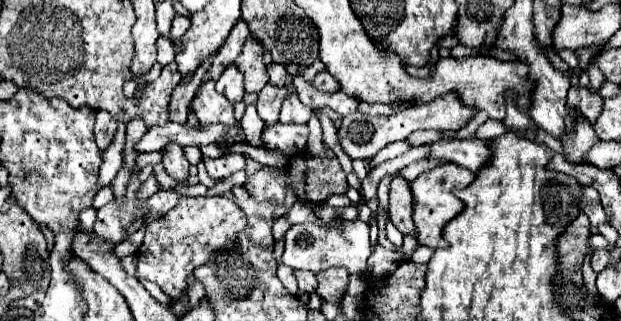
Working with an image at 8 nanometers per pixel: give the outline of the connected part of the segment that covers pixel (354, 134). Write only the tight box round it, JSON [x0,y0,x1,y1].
[338,92,478,160]

